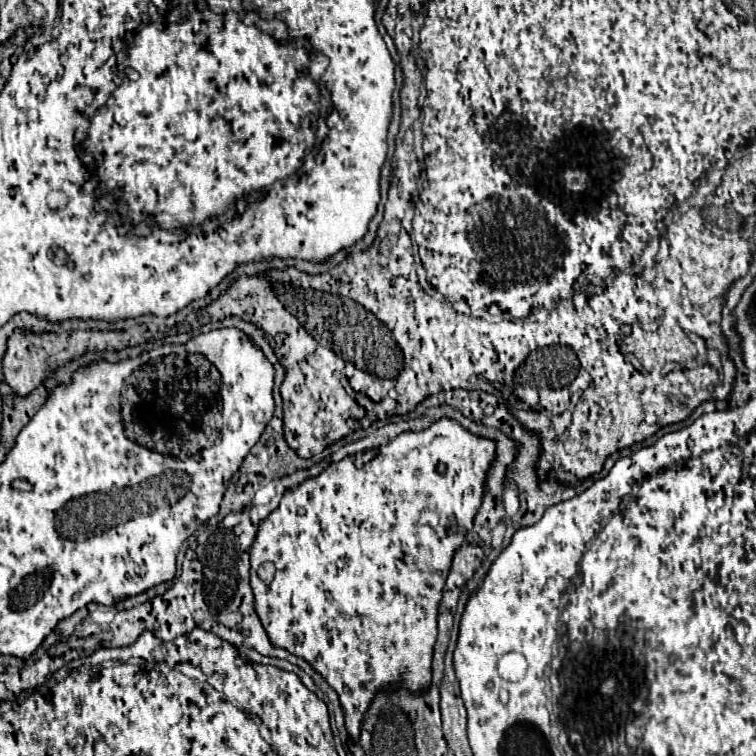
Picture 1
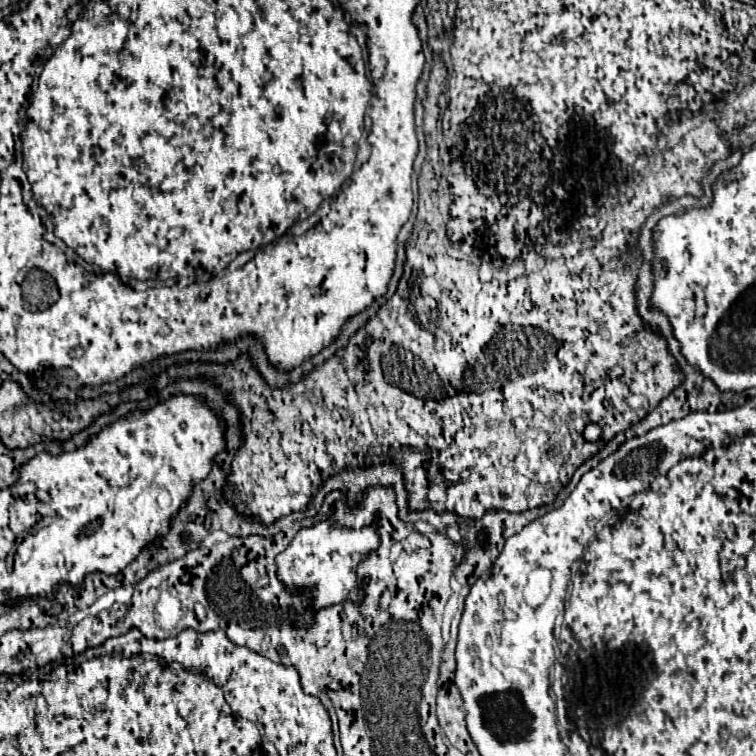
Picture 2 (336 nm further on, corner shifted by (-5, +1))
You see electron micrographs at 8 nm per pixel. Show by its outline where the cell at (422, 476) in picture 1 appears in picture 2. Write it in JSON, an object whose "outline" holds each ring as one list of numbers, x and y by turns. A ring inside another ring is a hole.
{"outline":[[329,520,327,522,319,522,313,528,303,528,293,538,289,548,277,556,279,578,287,586,311,586,313,592,309,596,311,598,315,596,315,602,313,602,315,608,341,604,345,598,361,598,361,586,357,584,357,574,353,574,353,566,357,566,357,562,361,562,361,558,365,558,365,554,369,554,369,550,375,550,377,546,379,546,379,538,377,538,375,524,365,526,363,530,347,530,347,528,337,530,337,528,331,526]]}

